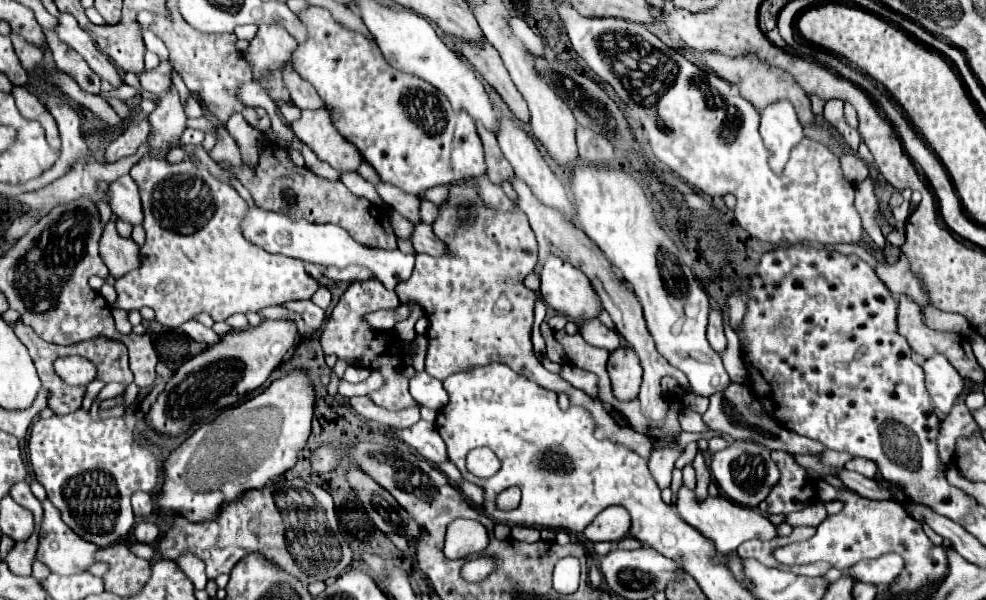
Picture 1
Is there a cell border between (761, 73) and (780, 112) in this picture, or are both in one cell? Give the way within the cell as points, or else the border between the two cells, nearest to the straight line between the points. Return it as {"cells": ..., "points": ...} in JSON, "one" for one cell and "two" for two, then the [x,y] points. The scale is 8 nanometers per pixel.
{"cells":"two","points":[[760,113],[763,112],[763,109],[767,108],[767,105],[773,104],[775,101],[787,100],[790,101],[790,104],[793,104],[799,120]]}

